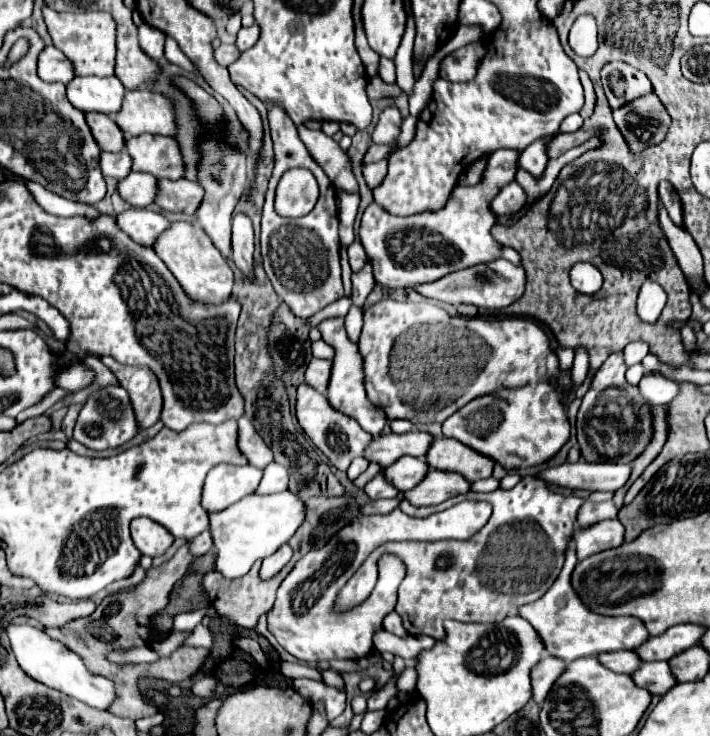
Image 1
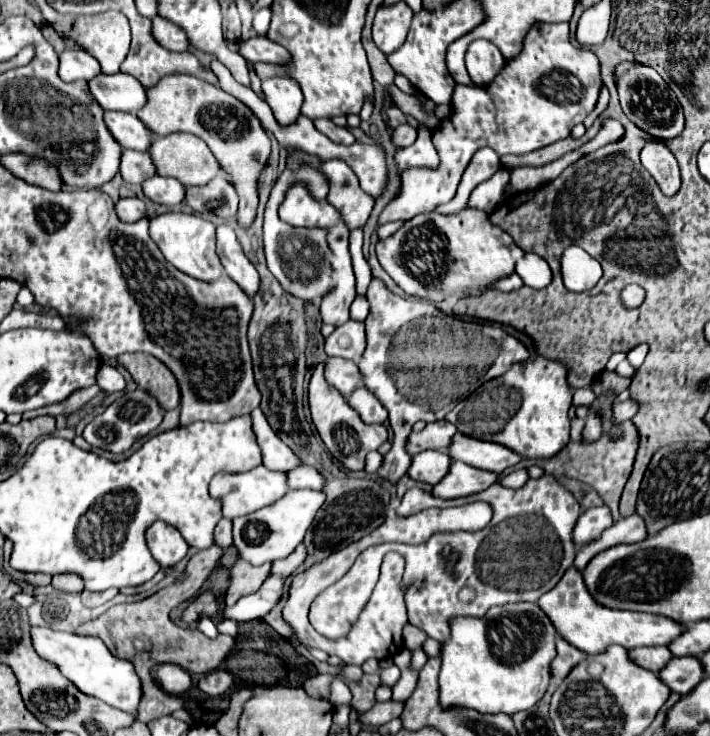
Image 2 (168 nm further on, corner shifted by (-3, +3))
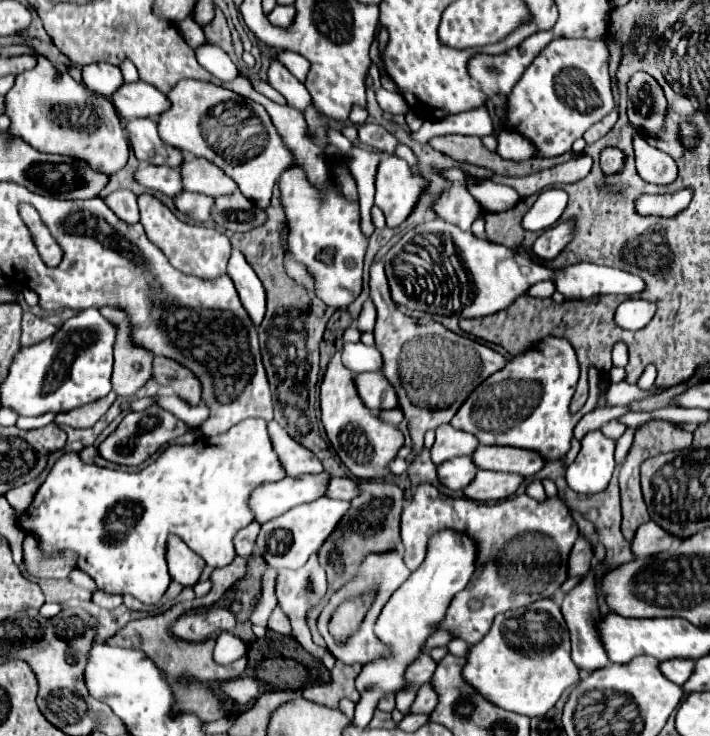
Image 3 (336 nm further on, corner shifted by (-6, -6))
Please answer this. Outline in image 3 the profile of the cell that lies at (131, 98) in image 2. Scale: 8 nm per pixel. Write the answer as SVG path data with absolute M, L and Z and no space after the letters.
M146 82L122 84L112 94L112 104L120 118L158 118L164 110L170 108L168 98Z

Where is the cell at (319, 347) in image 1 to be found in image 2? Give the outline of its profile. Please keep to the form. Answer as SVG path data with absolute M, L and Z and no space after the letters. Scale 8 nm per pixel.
M359 321L343 323L327 337L325 351L329 357L357 361L365 351L365 325Z

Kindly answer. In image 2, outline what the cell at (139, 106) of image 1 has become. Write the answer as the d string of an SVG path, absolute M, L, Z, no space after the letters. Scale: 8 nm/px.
M187 73L165 75L157 85L147 89L147 97L147 105L137 113L145 125L153 129L155 135L185 131L203 139L217 157L219 165L231 175L231 181L239 193L239 225L251 225L259 203L257 181L271 155L271 139L267 137L267 131L253 115L253 111L221 87L215 87Z

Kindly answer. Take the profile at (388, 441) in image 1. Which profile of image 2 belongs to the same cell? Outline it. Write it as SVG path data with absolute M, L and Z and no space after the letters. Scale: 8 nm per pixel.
M447 419L427 423L427 427L421 433L411 433L407 451L411 455L417 455L427 449L447 449L455 433L457 433L457 427L451 425Z

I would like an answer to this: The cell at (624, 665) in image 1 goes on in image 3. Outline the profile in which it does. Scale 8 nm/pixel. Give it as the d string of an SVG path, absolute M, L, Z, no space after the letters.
M672 658L670 662L660 662L660 668L662 668L662 674L670 682L682 686L690 678L690 674L692 674L694 662L692 660L682 660L682 658L676 658L676 660Z

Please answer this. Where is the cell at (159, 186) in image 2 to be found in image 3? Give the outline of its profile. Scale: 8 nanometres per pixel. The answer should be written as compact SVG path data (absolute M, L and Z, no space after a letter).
M182 192L182 194L178 194L178 198L172 198L172 200L174 200L174 206L182 214L186 214L198 222L206 222L210 218L210 210L214 206L212 198L208 198L206 194L196 194L196 192Z

